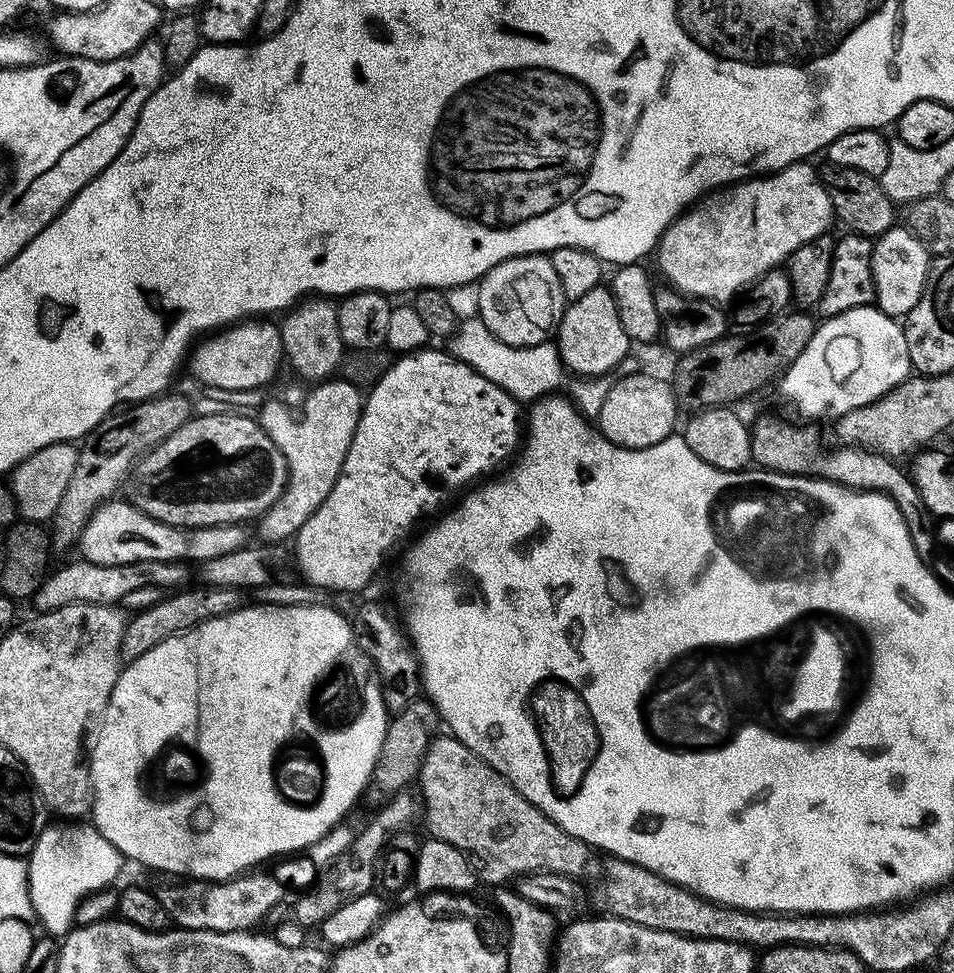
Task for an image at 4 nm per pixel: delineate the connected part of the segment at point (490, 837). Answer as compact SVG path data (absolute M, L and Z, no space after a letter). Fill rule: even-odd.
M437 734L428 744L422 758L418 785L419 799L422 801L422 824L428 827L431 838L448 842L451 846L467 854L478 864L478 876L488 886L507 885L528 872L557 872L573 878L583 877L583 872L592 864L593 849L586 842L574 838L562 826L558 826L538 806L534 806L498 770L494 770L485 760L478 758L461 740L451 734Z

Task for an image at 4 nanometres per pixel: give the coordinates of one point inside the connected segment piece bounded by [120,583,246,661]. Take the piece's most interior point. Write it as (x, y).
(181, 611)

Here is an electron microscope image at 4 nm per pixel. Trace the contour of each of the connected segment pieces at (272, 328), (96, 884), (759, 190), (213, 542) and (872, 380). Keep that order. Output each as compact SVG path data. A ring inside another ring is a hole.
M268 322L233 324L201 339L190 352L193 378L208 384L209 389L221 388L231 392L263 389L263 384L268 384L275 378L276 367L279 366L280 360L282 364L284 356L282 338L277 325L264 323Z
M52 822L26 857L30 902L43 931L60 938L73 927L76 907L92 892L115 885L122 857L91 822ZM60 823L60 824L56 824Z
M808 162L791 164L771 174L760 174L713 190L681 212L660 235L654 249L656 264L661 274L676 287L673 289L688 298L731 301L741 289L751 285L762 274L783 265L788 255L798 250L798 246L825 235L831 229L828 227L834 224L834 205L819 171L810 165Z
M113 498L99 504L92 517L84 523L78 541L79 555L85 560L102 566L118 566L122 562L150 562L151 560L175 560L177 562L203 562L210 558L222 558L233 550L249 543L244 524L219 524L183 528L170 526L142 514L133 504L123 498Z
M875 306L855 308L817 323L816 332L810 338L806 350L802 350L796 361L783 372L779 381L780 392L804 415L801 417L820 422L823 416L835 418L882 398L891 388L898 387L903 380L908 379L912 371L901 321L886 315Z

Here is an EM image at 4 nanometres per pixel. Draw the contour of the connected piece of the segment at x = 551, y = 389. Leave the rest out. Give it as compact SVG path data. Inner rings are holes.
M478 318L459 321L456 331L447 341L446 348L456 359L469 364L475 372L482 374L482 378L490 378L490 382L502 386L502 390L506 390L521 402L535 402L541 396L559 393L560 386L568 378L564 364L560 360L560 349L555 343L510 346L502 342L502 338L494 338L486 322Z

